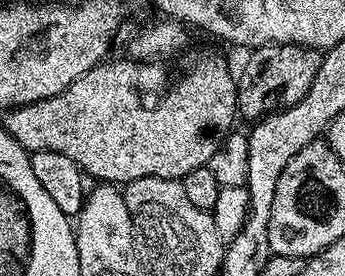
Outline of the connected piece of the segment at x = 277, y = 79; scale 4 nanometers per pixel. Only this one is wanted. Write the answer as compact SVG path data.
M264 45L252 50L237 77L237 112L249 123L256 123L262 117L283 111L287 107L295 107L307 91L311 91L311 83L315 83L315 75L319 75L322 50L310 49L307 45Z

